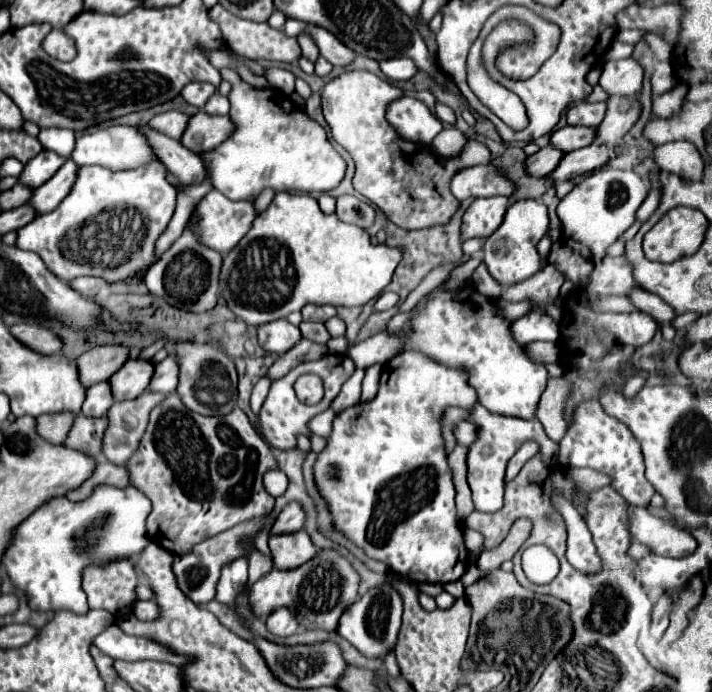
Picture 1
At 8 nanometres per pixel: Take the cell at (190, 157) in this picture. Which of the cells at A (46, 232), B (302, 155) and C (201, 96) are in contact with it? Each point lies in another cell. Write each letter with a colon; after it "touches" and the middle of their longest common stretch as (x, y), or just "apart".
A: touches (162, 163)
B: touches (203, 162)
C: apart

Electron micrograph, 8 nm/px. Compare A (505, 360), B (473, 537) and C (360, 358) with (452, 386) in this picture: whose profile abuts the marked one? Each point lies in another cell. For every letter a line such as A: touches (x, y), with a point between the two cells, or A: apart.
A: touches (446, 367)
B: touches (465, 545)
C: touches (390, 358)

